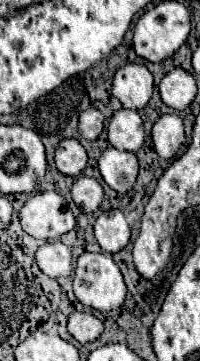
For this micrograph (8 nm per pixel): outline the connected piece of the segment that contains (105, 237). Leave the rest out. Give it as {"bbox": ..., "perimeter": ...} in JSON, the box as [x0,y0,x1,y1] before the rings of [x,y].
{"bbox":[94,210,130,252],"perimeter":[[[104,210],[96,224],[94,236],[104,252],[120,252],[130,242],[130,226],[120,210]]]}

